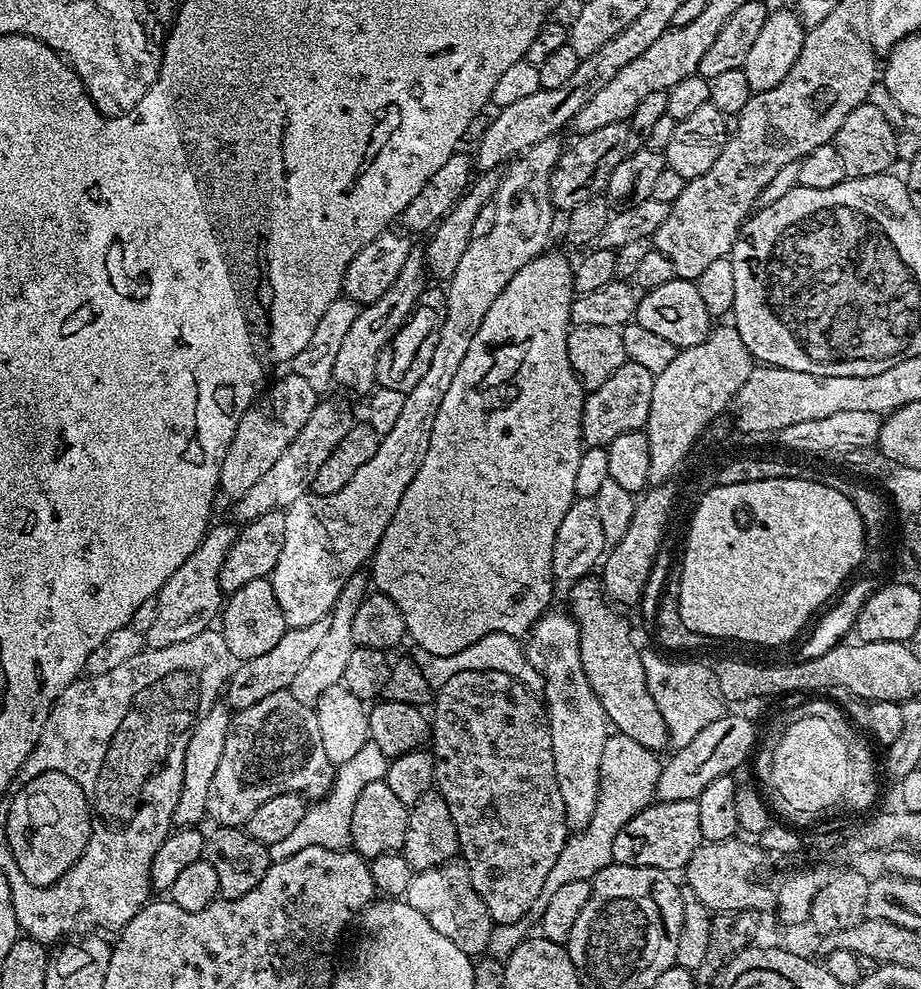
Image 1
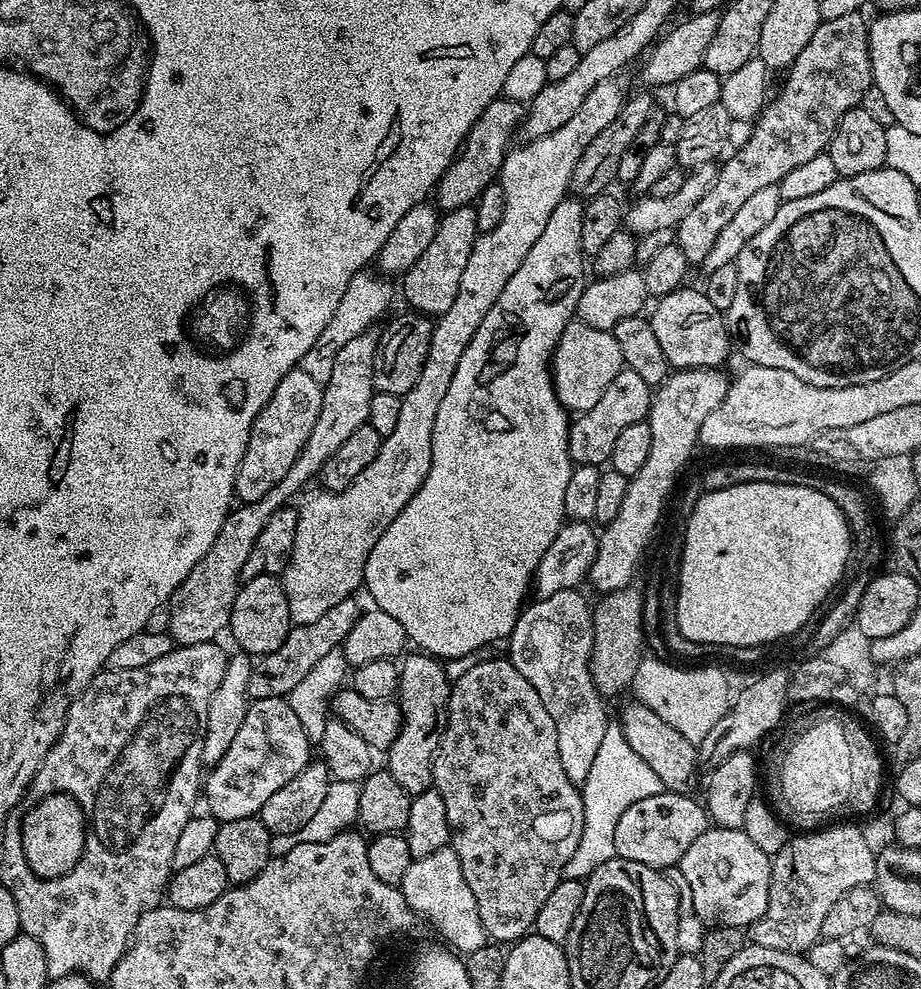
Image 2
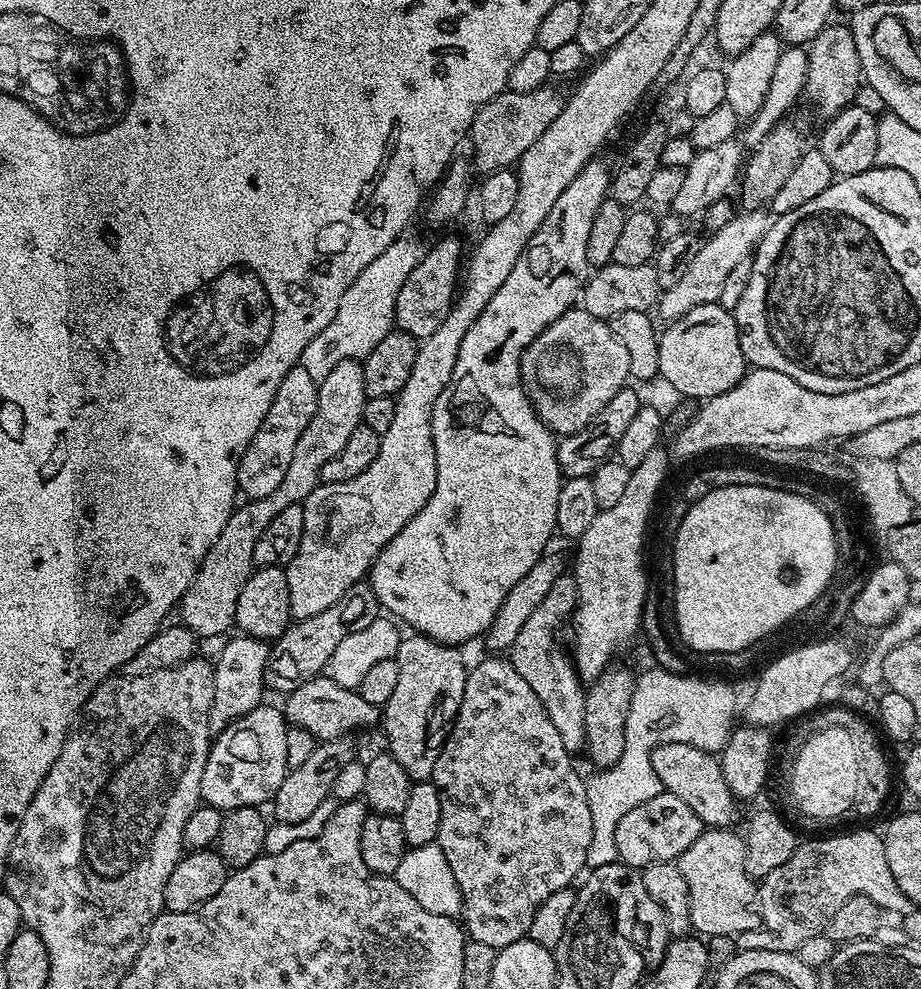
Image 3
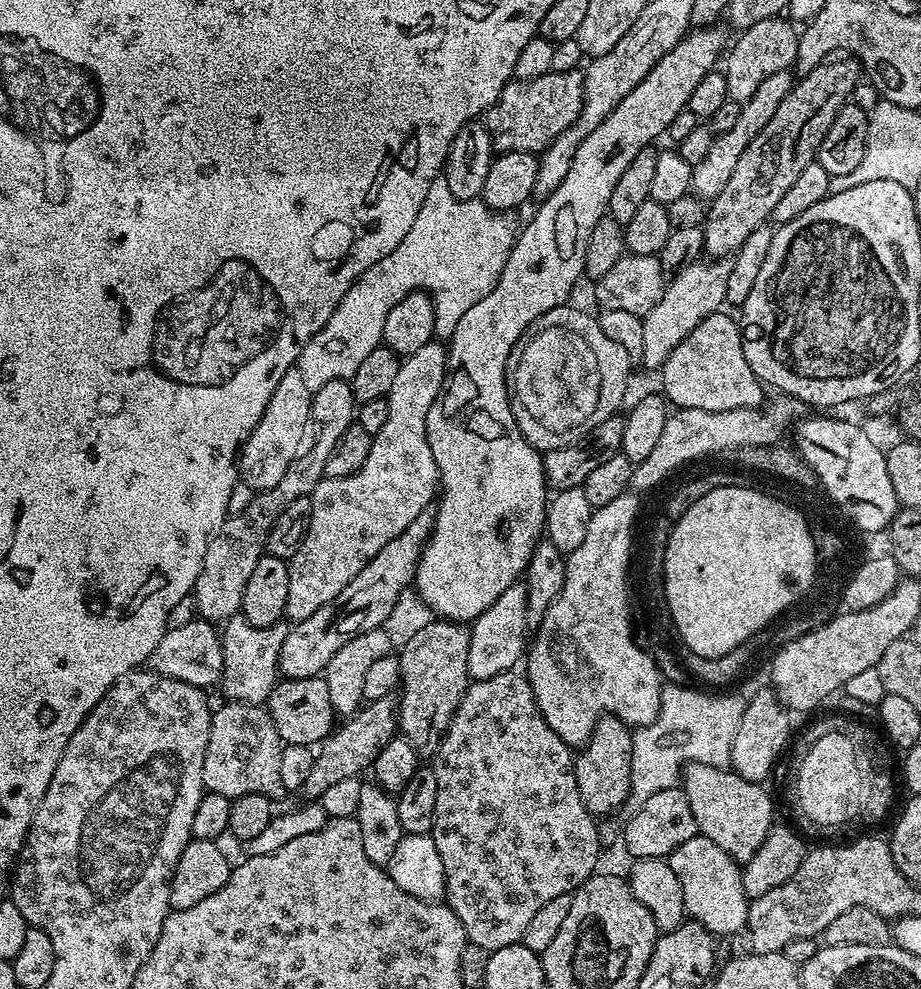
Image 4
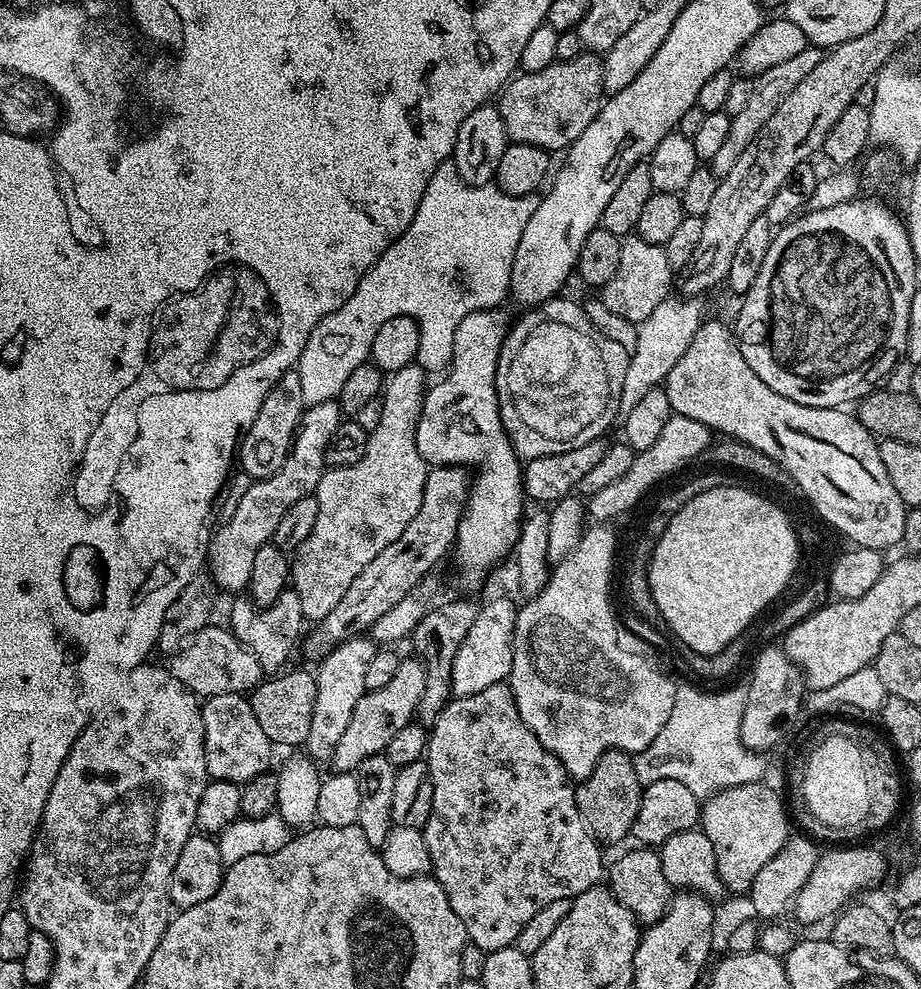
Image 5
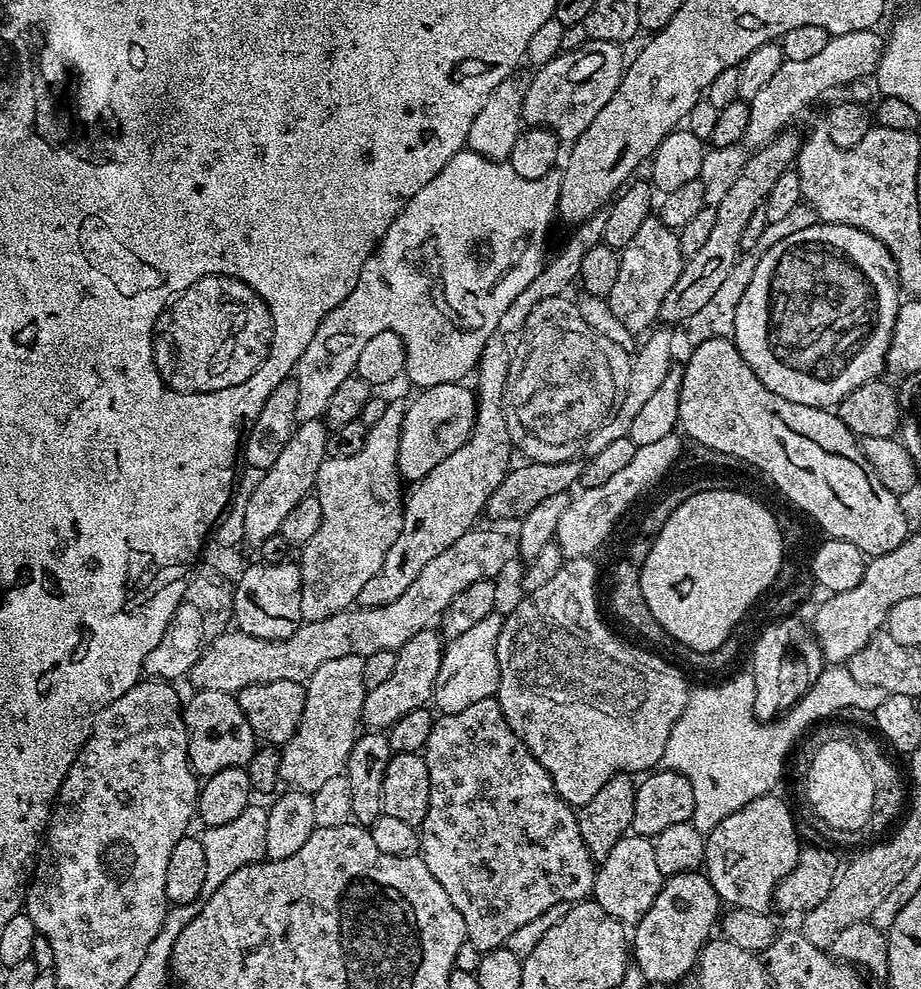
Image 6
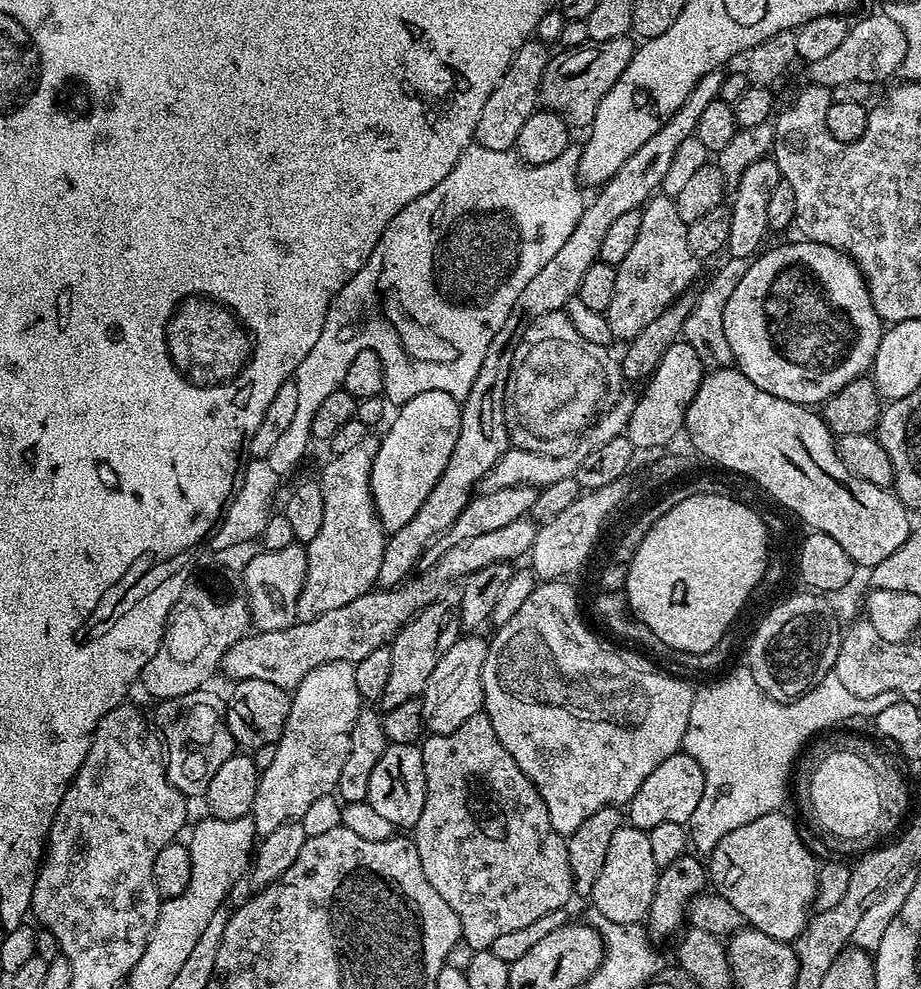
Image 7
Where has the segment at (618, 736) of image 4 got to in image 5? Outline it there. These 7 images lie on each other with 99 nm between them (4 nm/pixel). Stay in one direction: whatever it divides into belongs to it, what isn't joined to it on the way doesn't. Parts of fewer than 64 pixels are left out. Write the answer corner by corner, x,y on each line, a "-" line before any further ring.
611,748
602,754
602,758
598,758
598,766
594,766
592,773
575,785
578,810
601,845
629,839
644,793
640,776
641,769
636,767
635,759
629,753

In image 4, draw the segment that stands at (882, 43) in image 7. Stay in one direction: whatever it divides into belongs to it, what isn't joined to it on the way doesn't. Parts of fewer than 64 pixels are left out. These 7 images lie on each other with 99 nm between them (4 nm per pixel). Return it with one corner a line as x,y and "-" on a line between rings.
791,71
770,74
770,78
766,78
766,82
762,82
762,86
758,86
758,90
754,90
754,94
750,94
750,98
741,103
738,122
734,122
731,130
719,133
713,139
706,158
692,165
691,195
710,202
715,196
722,194
726,182
730,182
730,174
734,174
734,166
738,166
738,158
742,158
746,146
750,146
750,142
754,142
754,138
762,134
762,126
766,126
766,122
774,118
774,110
778,110
778,102
782,102
782,98
786,98
786,94
791,90
794,83
792,75

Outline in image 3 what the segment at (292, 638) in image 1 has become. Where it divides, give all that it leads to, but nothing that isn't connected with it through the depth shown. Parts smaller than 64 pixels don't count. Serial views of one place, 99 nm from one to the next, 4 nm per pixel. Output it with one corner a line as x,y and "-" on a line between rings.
361,582
353,586
338,603
330,606
330,610
322,610
322,614
314,614
310,618
289,624
288,629
268,649
265,689
272,691
273,688
276,692
287,694
321,675
327,669
338,642
342,642
346,634
354,634
354,630
370,626
370,622
378,619
381,612
371,583

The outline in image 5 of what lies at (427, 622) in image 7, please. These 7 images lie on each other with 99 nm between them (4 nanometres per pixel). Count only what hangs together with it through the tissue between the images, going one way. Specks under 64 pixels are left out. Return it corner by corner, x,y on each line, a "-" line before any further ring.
401,659
398,674
394,674
388,685
379,690
366,690
362,698
358,698
358,706
354,706
354,714
342,738
338,738
338,746
330,761
335,771
355,773
356,767
366,758
381,755
387,750
394,734
398,734
402,726
413,723
426,690
426,670
419,659
411,659

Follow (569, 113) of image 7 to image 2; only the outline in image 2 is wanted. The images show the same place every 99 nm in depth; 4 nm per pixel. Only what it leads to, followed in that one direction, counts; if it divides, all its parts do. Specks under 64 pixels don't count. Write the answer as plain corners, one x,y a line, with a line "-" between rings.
503,98
490,102
490,106
482,110
478,122
474,122
474,126
468,132
468,138
456,159
444,171
440,183
434,189
434,203
441,213
469,207
480,197
482,190
486,190
486,186
490,186
499,177
504,157
508,155
513,143
512,136
514,140
525,111
525,105
519,104
517,100

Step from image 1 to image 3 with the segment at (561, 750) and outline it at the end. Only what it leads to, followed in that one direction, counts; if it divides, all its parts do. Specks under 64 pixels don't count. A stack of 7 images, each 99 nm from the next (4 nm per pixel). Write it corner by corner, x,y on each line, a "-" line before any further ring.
565,574
550,586
550,592
538,605
538,610
526,618
526,626
518,630
518,638
514,638
510,649
510,662
522,678
526,678
530,690
538,694
538,702
546,706
546,714
550,714
550,722
554,722
554,730
562,734
562,746
576,754
584,748
586,738
586,695
575,667
556,649
556,631
560,623
567,621
576,611
576,582
571,575

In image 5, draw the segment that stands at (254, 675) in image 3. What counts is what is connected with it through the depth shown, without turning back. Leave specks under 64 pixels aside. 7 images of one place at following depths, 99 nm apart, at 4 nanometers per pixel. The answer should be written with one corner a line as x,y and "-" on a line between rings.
286,590
276,601
267,606
257,604
251,598
233,600
236,601
228,612
229,622
227,621
231,632
238,638
238,642
252,649
265,674
279,673
287,665
284,663
291,658
292,651
298,648
306,628
306,621
302,614
302,601
298,599
298,594
294,590

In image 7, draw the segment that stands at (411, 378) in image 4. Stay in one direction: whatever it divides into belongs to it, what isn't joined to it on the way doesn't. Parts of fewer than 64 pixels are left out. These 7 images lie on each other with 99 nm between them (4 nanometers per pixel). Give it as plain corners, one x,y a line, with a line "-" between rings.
369,434
358,450
350,450
341,456
333,455
324,473
318,477
326,511
318,535
306,546
306,582
298,598
297,621
313,620
373,591
386,543
384,524
376,513
378,504
372,498
372,463
377,447
377,437

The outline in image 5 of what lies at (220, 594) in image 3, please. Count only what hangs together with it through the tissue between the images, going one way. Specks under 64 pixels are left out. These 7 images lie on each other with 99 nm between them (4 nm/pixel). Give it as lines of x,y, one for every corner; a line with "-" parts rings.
335,399
307,405
292,443
292,453
286,462
282,462
273,476
252,480
249,488
241,494
236,508
231,509
228,520
211,533
206,568
217,589
236,592
232,594
240,594
247,589
250,574
254,570
254,554
270,543
274,530
278,530
282,514
286,514
286,510
290,510
298,498
313,495
318,482
324,477
326,446
330,446
330,437
334,435
334,430
338,430
341,419
340,406

